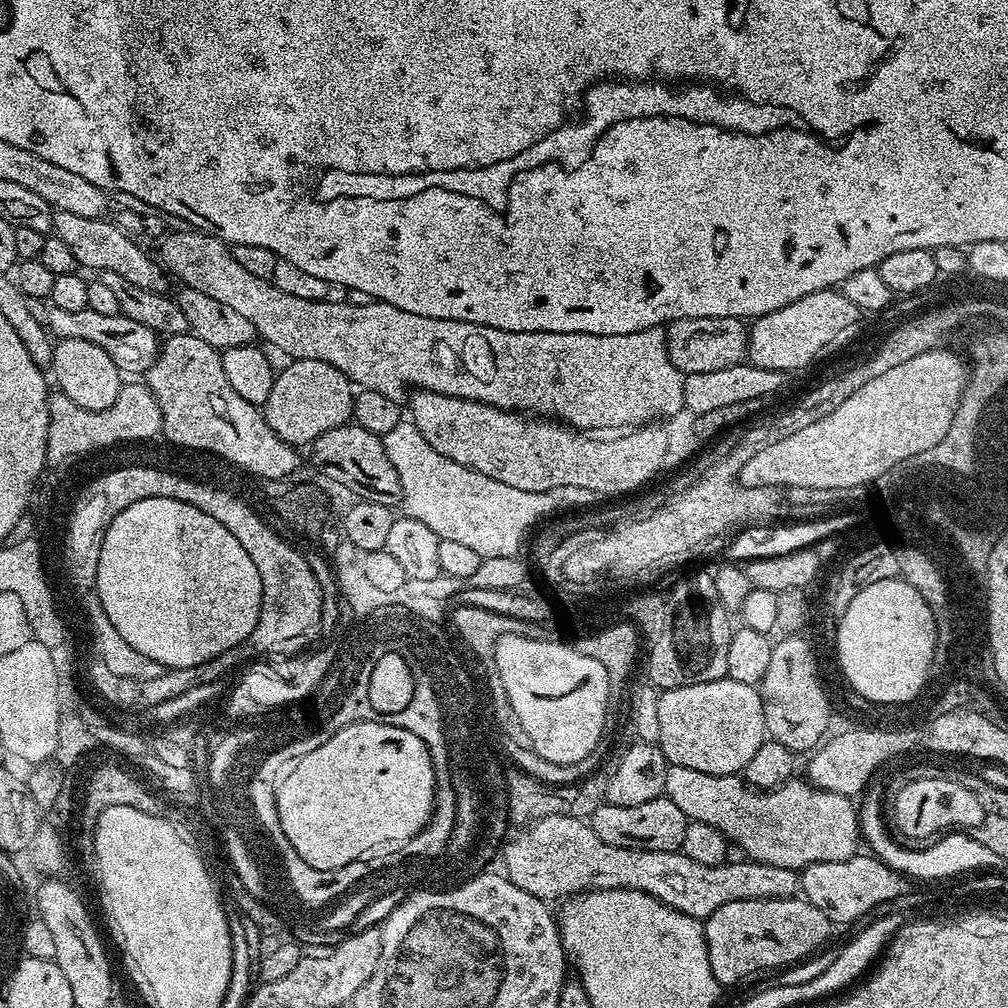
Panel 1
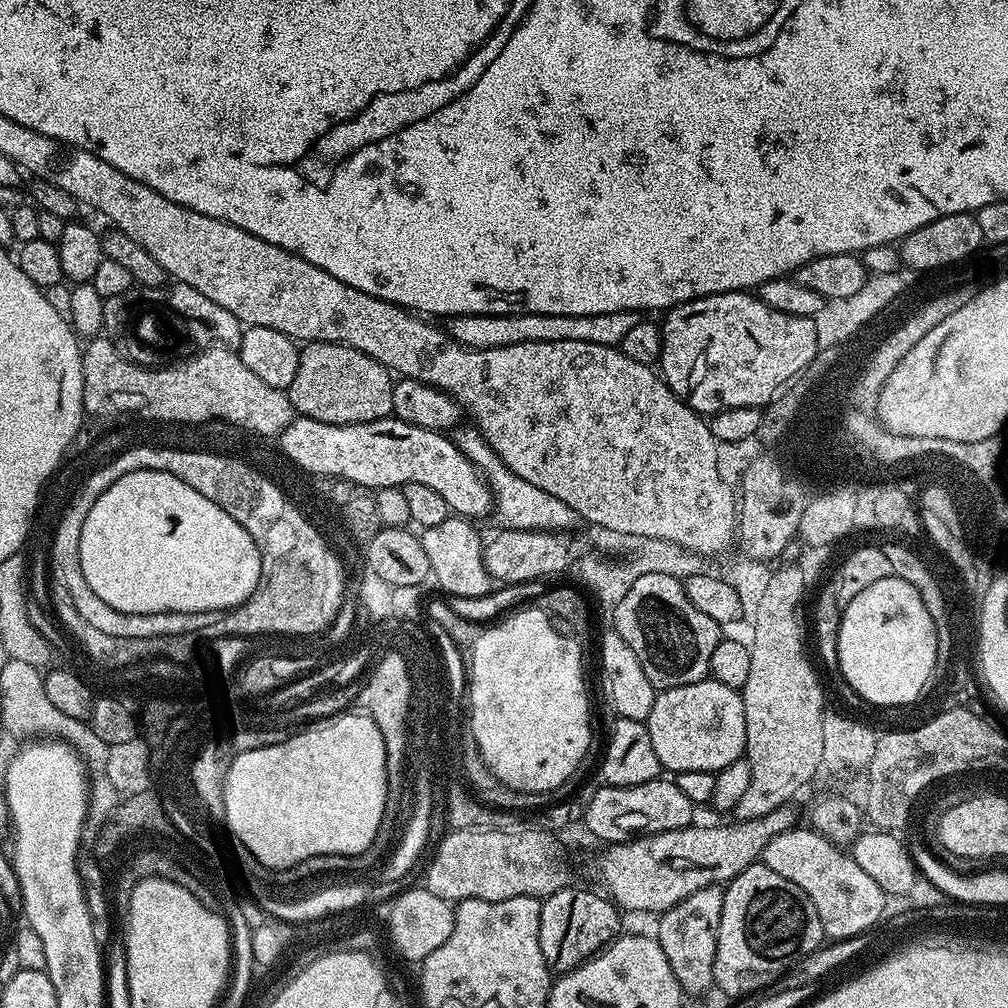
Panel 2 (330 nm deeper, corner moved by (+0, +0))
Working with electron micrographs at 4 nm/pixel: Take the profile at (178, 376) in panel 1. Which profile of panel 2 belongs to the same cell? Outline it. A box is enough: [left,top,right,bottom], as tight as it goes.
[284,416,490,518]

